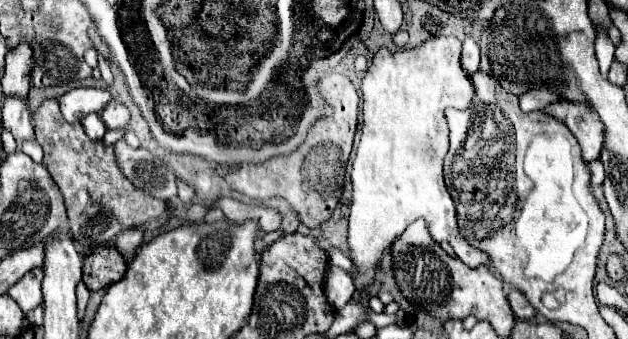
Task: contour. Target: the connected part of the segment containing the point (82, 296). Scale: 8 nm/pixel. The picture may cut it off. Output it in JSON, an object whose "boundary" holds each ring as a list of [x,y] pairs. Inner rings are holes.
{"boundary":[[[79,282],[79,286],[77,286],[77,304],[79,304],[79,318],[83,318],[83,312],[85,312],[87,300],[89,300],[89,290],[87,290],[85,282]]]}

